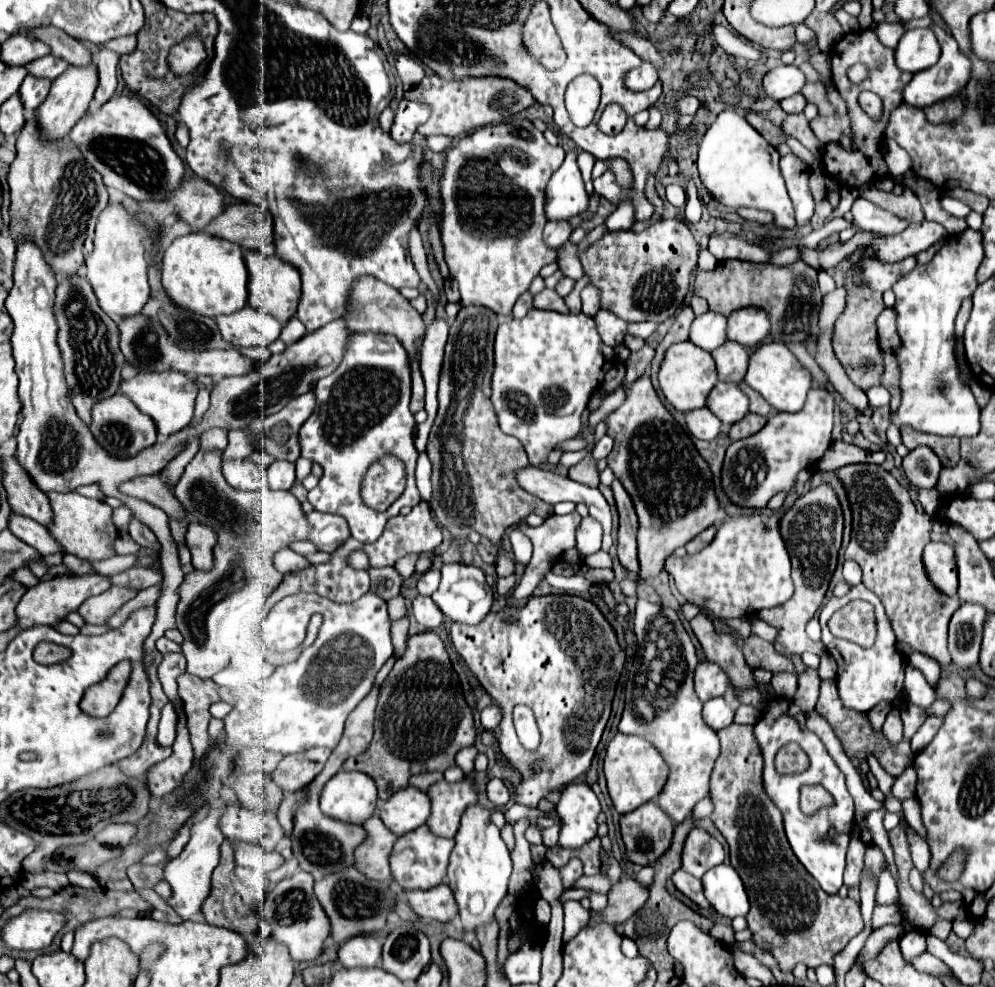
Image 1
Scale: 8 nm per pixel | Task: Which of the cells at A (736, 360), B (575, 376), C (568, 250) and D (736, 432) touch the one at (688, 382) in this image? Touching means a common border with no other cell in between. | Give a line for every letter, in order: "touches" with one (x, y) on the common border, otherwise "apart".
A: touches (715, 366)
B: apart
C: apart
D: apart

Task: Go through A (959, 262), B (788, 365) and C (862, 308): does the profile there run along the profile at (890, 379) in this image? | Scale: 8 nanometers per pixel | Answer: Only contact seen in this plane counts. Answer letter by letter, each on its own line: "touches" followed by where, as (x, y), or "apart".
A: touches (899, 381)
B: apart
C: touches (884, 367)

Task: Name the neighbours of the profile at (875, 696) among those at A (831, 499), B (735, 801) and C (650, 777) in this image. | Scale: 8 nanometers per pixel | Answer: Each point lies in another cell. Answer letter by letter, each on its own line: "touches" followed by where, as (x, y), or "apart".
A: touches (824, 646)
B: apart
C: apart

